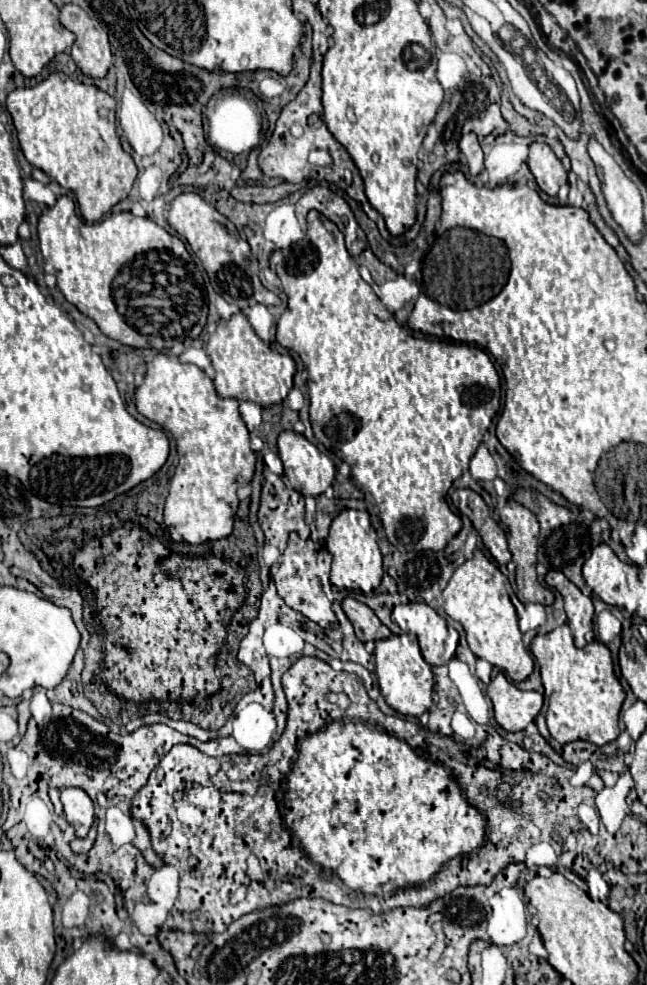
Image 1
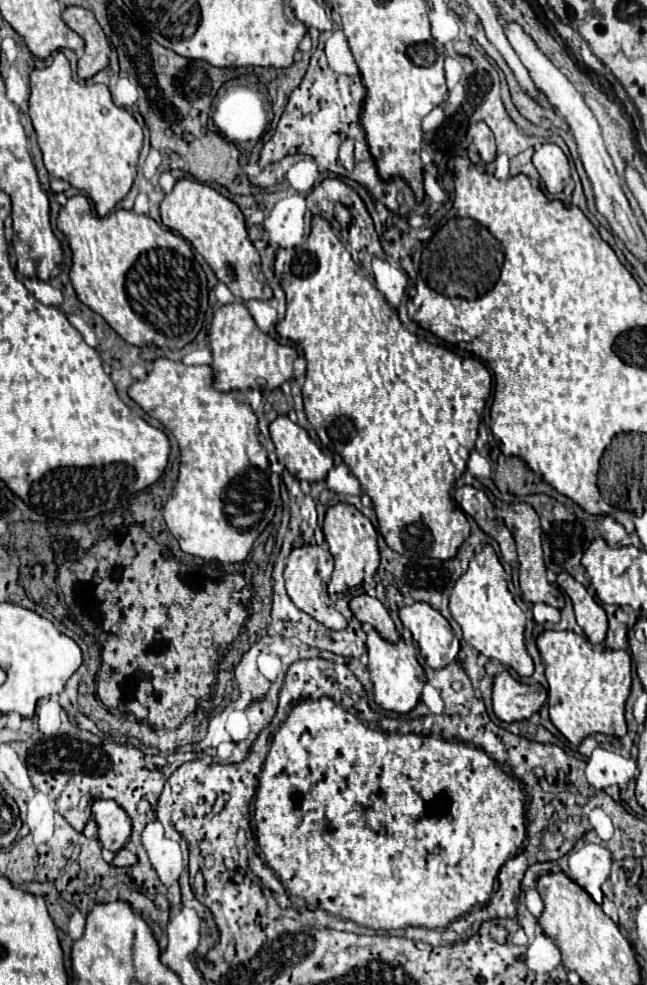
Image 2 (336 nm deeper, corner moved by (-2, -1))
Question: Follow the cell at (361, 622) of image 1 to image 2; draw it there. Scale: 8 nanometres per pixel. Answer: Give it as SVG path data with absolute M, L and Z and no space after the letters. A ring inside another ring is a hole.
M367 594L355 596L355 598L351 598L349 608L361 624L371 624L387 642L399 640L399 634L395 630L395 624L391 620L387 608L377 598L371 598Z

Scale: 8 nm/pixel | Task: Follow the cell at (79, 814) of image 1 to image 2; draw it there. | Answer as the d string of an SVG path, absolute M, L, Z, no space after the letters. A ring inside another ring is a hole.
M95 800L91 806L91 818L97 824L97 836L103 848L117 852L129 840L131 820L117 802Z

